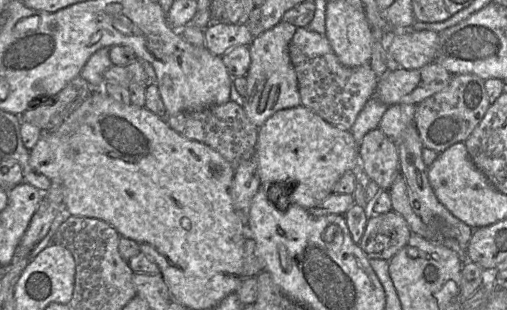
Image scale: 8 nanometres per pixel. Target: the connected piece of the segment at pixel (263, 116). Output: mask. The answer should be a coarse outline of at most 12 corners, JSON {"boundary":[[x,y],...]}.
{"boundary":[[280,21],[249,45],[243,109],[260,128],[302,105]]}

